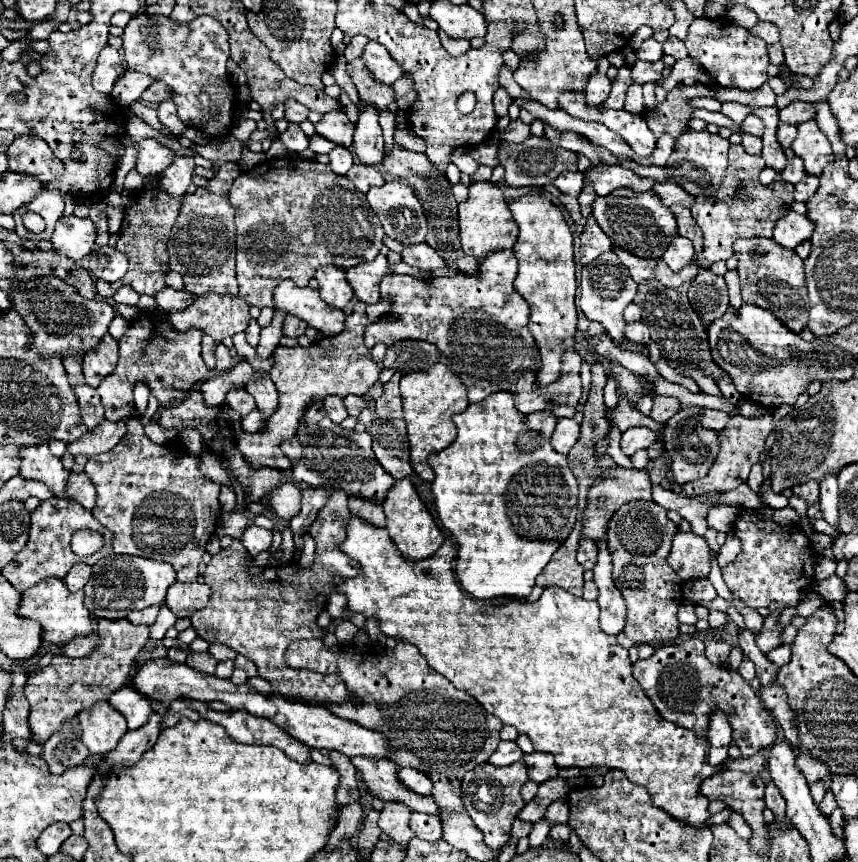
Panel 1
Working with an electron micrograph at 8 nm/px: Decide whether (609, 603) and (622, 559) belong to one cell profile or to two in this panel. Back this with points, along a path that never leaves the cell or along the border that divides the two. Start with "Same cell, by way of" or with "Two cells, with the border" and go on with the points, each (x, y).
Two cells, with the border (606, 539), (606, 547), (609, 549), (612, 558), (612, 579), (615, 586), (621, 591), (627, 607), (624, 632)

